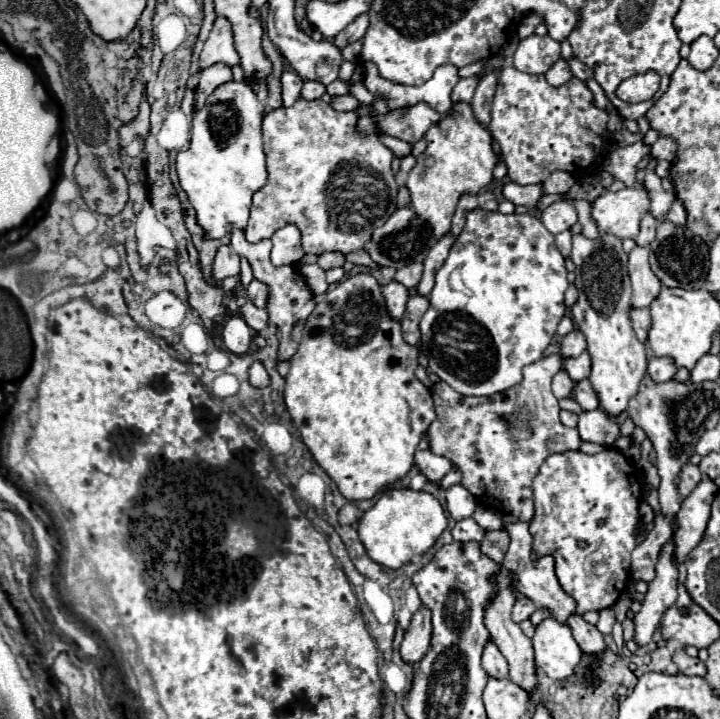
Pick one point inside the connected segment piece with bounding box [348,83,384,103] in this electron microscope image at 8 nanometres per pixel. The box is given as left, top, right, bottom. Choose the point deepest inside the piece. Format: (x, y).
(358, 90)

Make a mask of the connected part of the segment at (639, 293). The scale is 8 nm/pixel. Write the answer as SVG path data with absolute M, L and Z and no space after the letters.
M634 247L630 253L628 273L632 281L632 305L636 309L650 307L652 301L658 299L662 283L654 277L648 263L648 247Z

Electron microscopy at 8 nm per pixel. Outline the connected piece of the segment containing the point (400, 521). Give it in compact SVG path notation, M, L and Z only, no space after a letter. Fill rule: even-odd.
M402 487L402 489L386 489L380 495L378 503L360 517L358 535L370 559L388 569L400 569L414 555L422 555L424 551L428 551L446 527L448 521L436 497L432 497L426 491L414 491L410 487Z

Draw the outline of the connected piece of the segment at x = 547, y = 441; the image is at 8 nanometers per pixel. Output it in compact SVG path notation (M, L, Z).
M548 355L534 365L528 365L528 379L520 385L496 393L490 397L466 397L450 389L444 381L438 381L430 387L434 407L438 417L428 427L428 443L430 451L450 459L462 473L462 485L478 499L478 503L488 505L500 513L514 515L520 521L530 521L534 515L532 505L532 479L538 473L538 467L552 453L562 453L570 449L580 449L582 439L576 427L566 427L560 421L560 405L556 395L552 393L552 377L562 369L560 355Z

